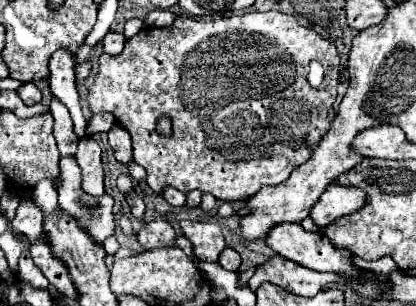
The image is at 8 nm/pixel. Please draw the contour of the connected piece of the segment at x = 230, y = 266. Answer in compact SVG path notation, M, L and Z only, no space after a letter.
M224 249L222 255L220 255L220 265L226 269L226 271L238 271L240 267L240 255L234 251L234 249Z

